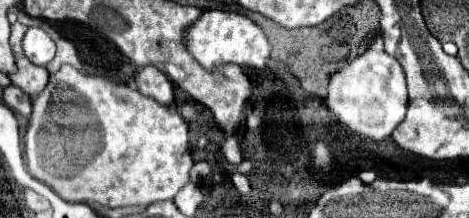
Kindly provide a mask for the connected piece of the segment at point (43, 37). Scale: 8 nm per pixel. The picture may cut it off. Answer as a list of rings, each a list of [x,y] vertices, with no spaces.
[[[28,28],[22,46],[26,58],[36,66],[46,66],[56,54],[56,44],[42,28]]]

